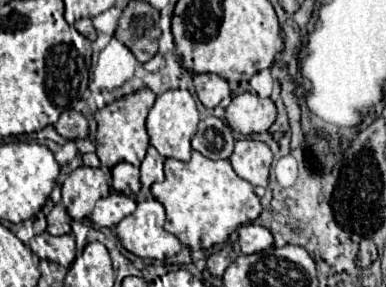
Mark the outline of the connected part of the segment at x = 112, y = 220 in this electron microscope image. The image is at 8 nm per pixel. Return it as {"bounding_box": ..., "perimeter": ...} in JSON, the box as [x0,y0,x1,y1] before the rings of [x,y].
{"bounding_box":[92,193,136,229],"perimeter":[[[112,193],[106,199],[100,199],[92,211],[92,223],[94,227],[102,229],[102,227],[114,227],[118,225],[124,217],[132,215],[136,209],[136,203],[122,195],[122,193]]]}

